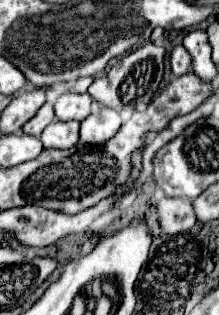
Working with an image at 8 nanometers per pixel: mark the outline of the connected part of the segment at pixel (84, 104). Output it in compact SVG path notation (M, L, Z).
M68 92L58 98L58 102L54 104L54 110L62 122L68 122L68 120L82 122L90 114L90 102L92 102L90 94Z

